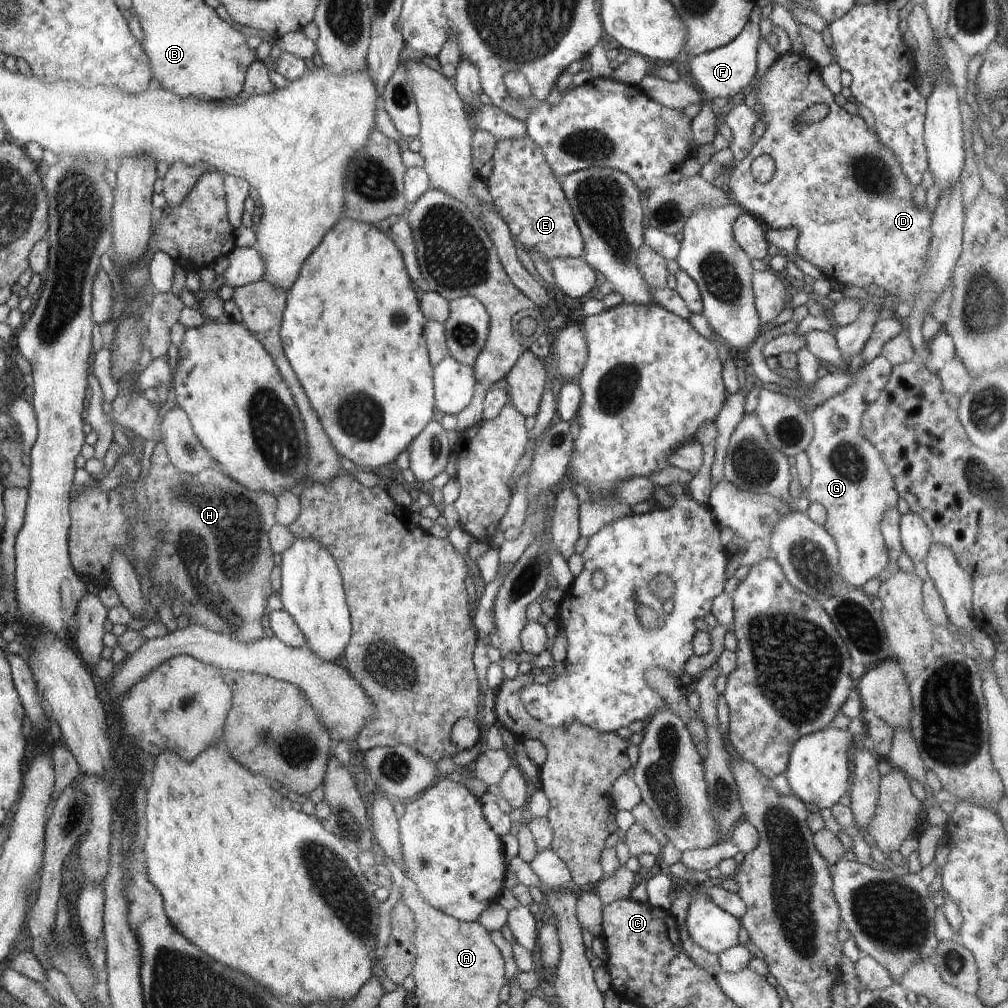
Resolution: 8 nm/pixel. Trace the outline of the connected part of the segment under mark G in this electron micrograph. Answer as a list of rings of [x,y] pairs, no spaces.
[[[882,354],[874,357],[860,372],[856,372],[855,381],[830,401],[809,413],[813,420],[815,433],[813,441],[805,453],[811,464],[811,483],[805,485],[806,496],[812,503],[821,504],[827,512],[824,528],[832,535],[839,552],[839,567],[841,575],[848,587],[860,589],[871,578],[881,578],[886,574],[889,554],[880,530],[883,514],[892,507],[903,508],[902,500],[895,489],[895,482],[889,473],[880,453],[860,432],[864,411],[880,396],[891,375],[892,364]]]

